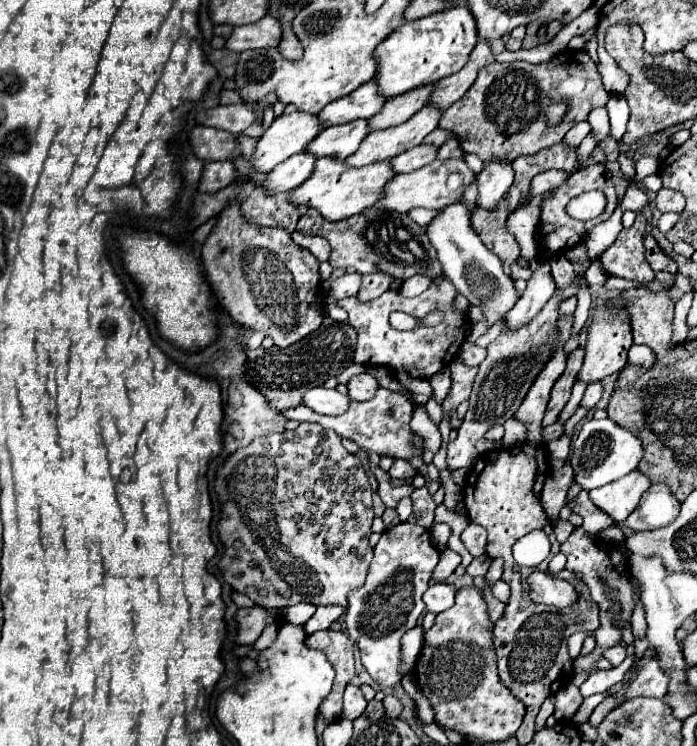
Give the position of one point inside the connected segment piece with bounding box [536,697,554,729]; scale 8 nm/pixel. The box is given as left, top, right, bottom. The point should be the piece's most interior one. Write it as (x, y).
(547, 709)

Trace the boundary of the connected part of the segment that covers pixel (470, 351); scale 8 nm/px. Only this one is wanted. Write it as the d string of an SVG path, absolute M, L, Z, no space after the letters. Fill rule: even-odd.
M464 343L464 347L460 349L460 357L464 359L466 365L474 367L474 365L480 365L480 361L486 357L486 349L476 347L474 343Z

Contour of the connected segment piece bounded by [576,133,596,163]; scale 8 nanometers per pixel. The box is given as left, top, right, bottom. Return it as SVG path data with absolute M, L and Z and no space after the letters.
M588 133L588 137L580 143L580 147L578 147L578 151L576 151L576 153L578 153L578 163L584 161L584 159L592 153L594 147L596 147L596 135L594 135L594 133Z

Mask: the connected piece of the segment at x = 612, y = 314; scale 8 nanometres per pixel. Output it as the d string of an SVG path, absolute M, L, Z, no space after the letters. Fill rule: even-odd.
M608 305L608 307L600 307L594 315L594 323L590 327L590 335L586 341L586 357L584 357L584 365L576 377L576 381L582 383L594 383L600 381L608 375L618 373L628 361L628 349L632 345L632 331L630 331L630 323L626 321L626 313Z

